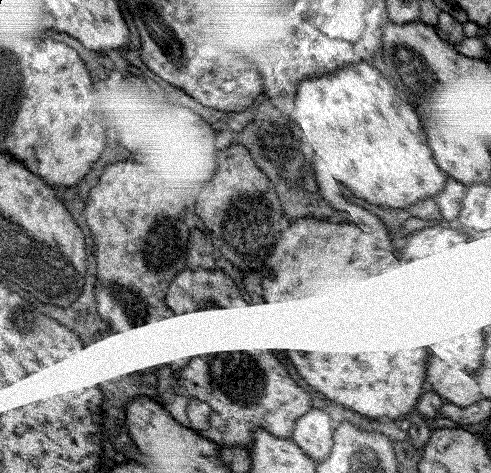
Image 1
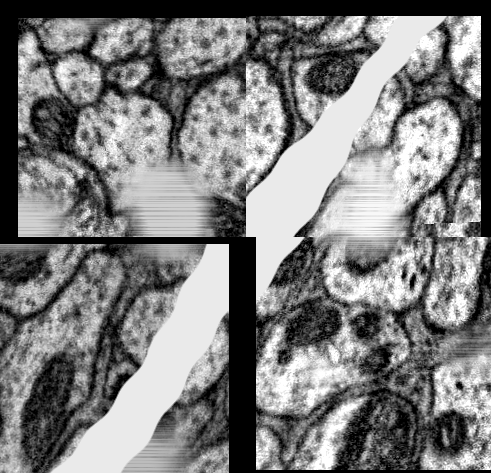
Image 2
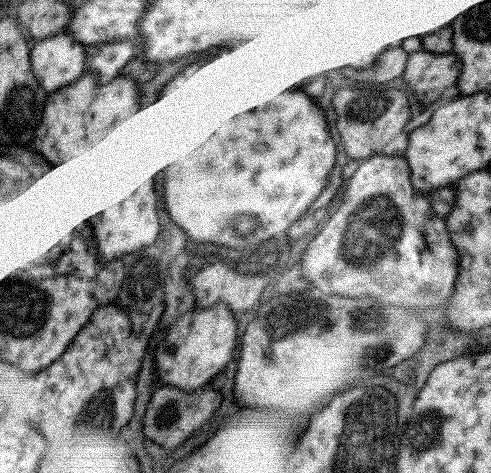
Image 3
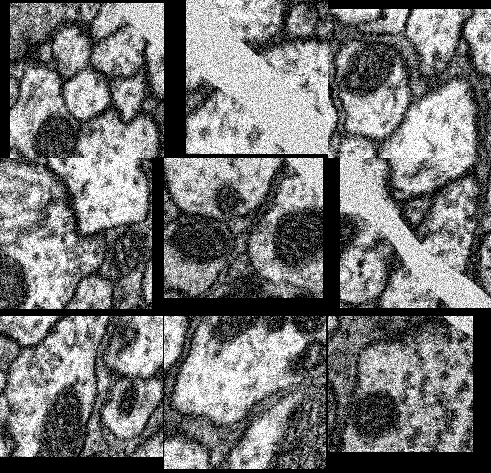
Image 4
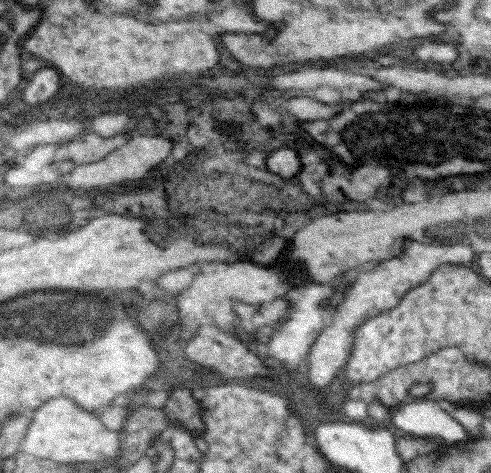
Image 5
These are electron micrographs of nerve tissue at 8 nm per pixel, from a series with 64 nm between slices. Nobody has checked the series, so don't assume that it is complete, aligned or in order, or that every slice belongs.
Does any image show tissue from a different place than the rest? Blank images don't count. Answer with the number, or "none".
5

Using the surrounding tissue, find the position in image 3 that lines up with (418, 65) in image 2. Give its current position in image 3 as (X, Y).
(433, 80)

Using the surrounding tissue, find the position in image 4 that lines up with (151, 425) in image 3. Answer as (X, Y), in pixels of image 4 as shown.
(113, 411)

